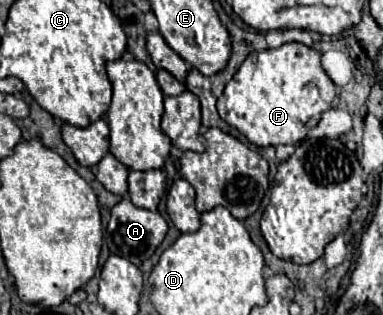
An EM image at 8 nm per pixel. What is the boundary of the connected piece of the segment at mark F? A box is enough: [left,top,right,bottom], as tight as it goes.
[217,43,337,147]

